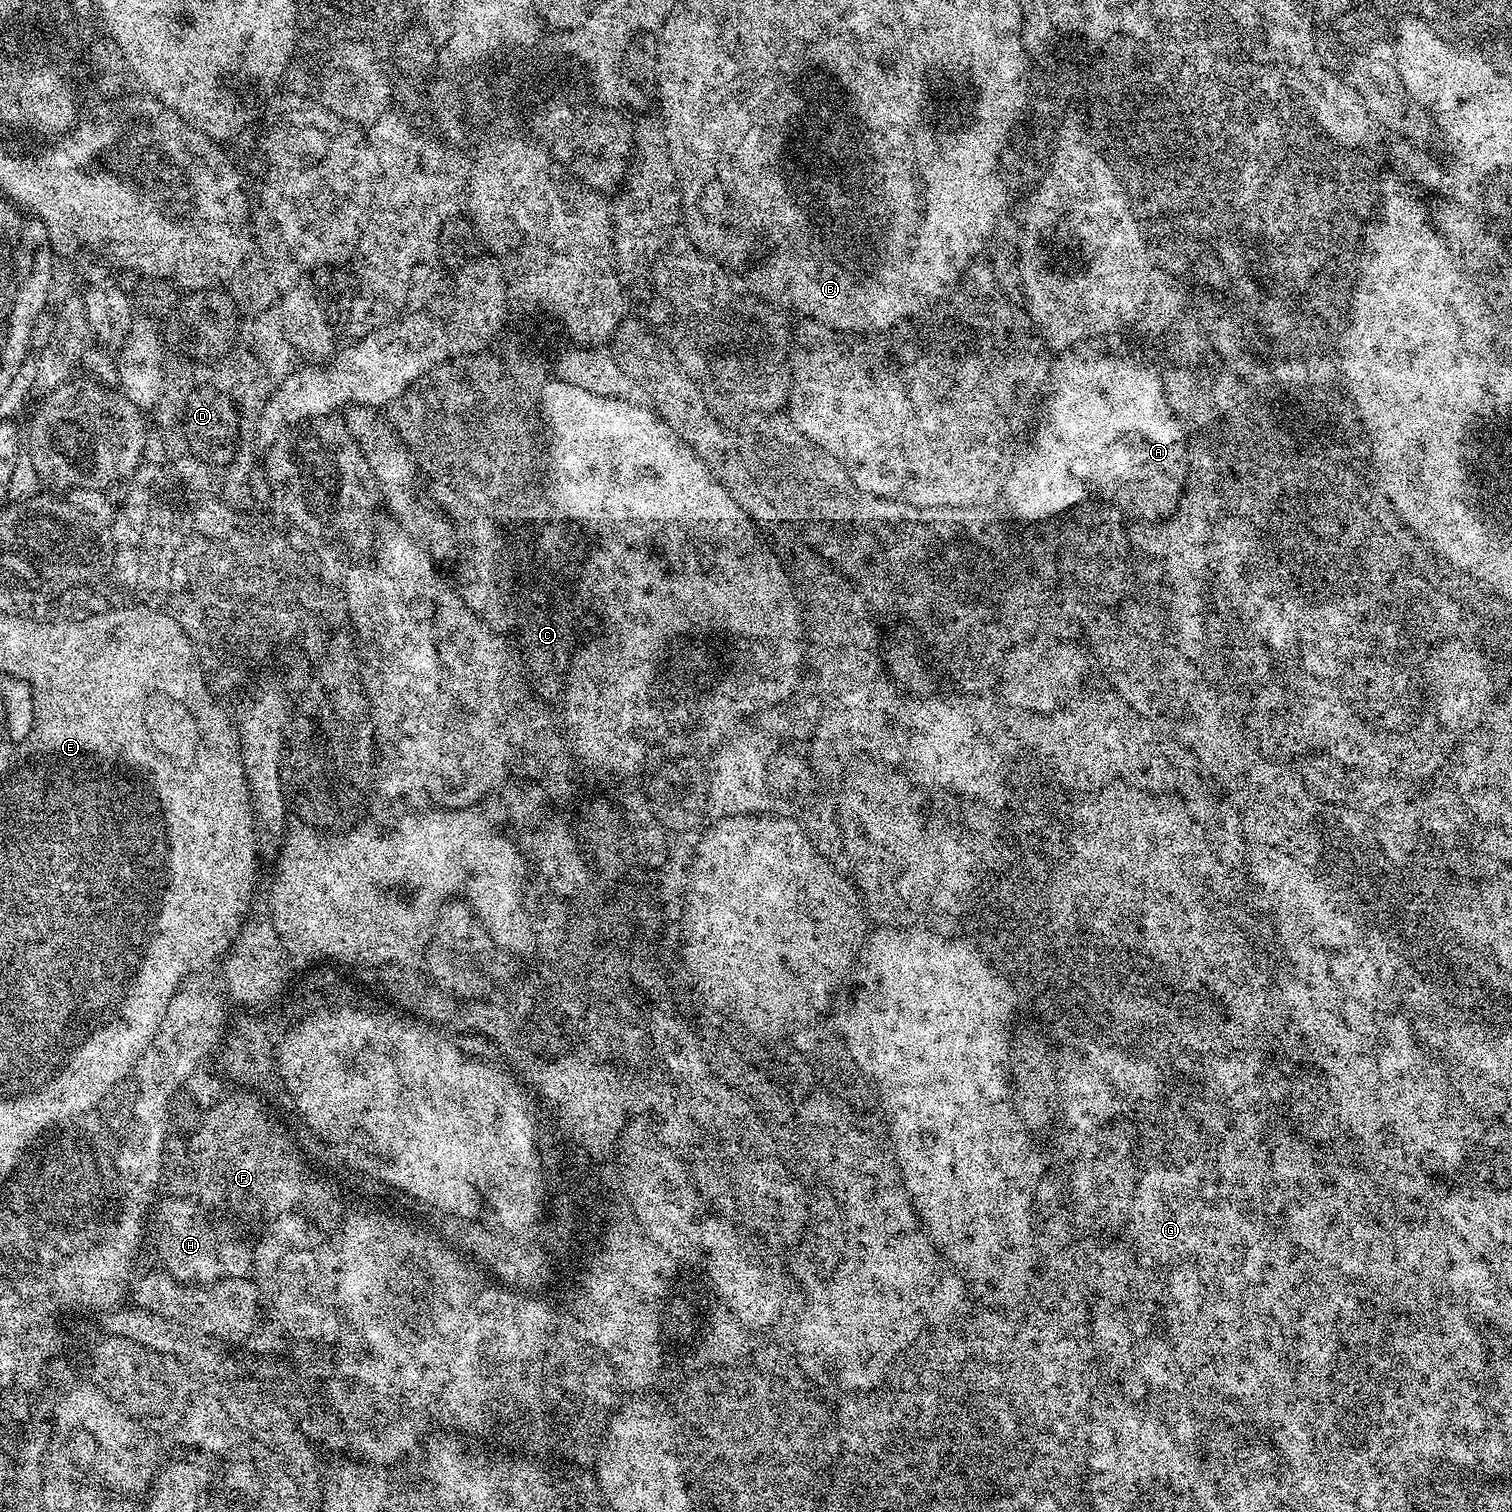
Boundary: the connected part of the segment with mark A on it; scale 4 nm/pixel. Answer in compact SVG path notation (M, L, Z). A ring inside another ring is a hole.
M1113 334L1086 338L1082 342L1074 342L1074 346L1070 346L1069 349L1062 349L1053 355L1046 391L1043 393L1042 403L1039 405L1038 415L1034 420L1034 427L1027 439L1023 441L1022 447L1017 451L1016 461L1010 470L1010 478L1006 478L1004 487L1003 503L1008 503L1009 510L1018 519L1036 526L1041 522L1063 517L1078 505L1089 502L1114 504L1129 517L1137 516L1140 522L1159 522L1167 520L1169 516L1176 513L1176 507L1179 506L1180 499L1184 497L1184 488L1188 484L1190 447L1188 448L1188 432L1184 429L1185 421L1176 416L1174 410L1170 410L1170 405L1166 402L1166 393L1162 390L1162 378L1160 377L1161 369L1147 364L1143 354L1135 352L1131 342L1123 340L1122 337L1123 335Z

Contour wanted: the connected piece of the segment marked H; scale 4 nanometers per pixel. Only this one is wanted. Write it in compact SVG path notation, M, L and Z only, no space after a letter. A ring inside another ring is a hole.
M168 1196L159 1201L158 1212L159 1208L162 1230L160 1256L165 1271L183 1284L212 1284L221 1279L225 1270L220 1261L221 1249L216 1248L216 1232L208 1221L209 1213L187 1196Z

